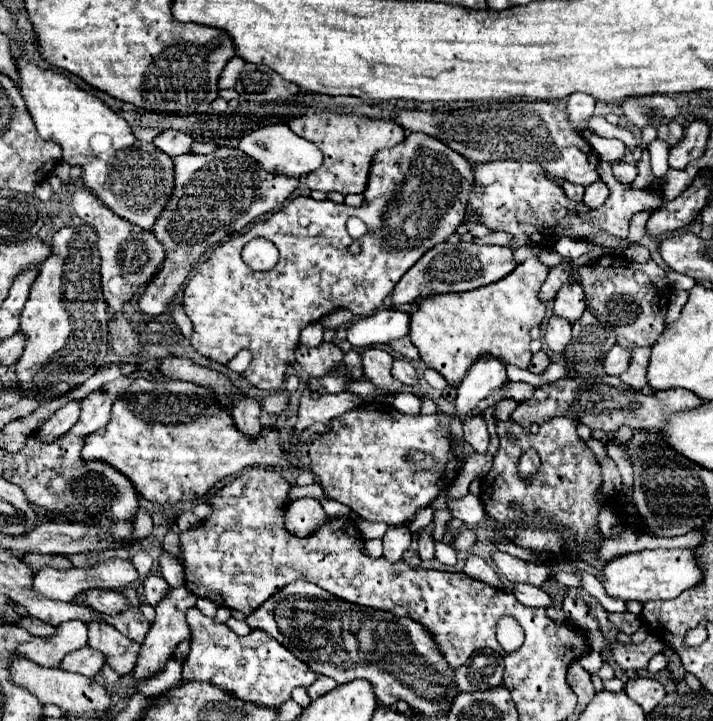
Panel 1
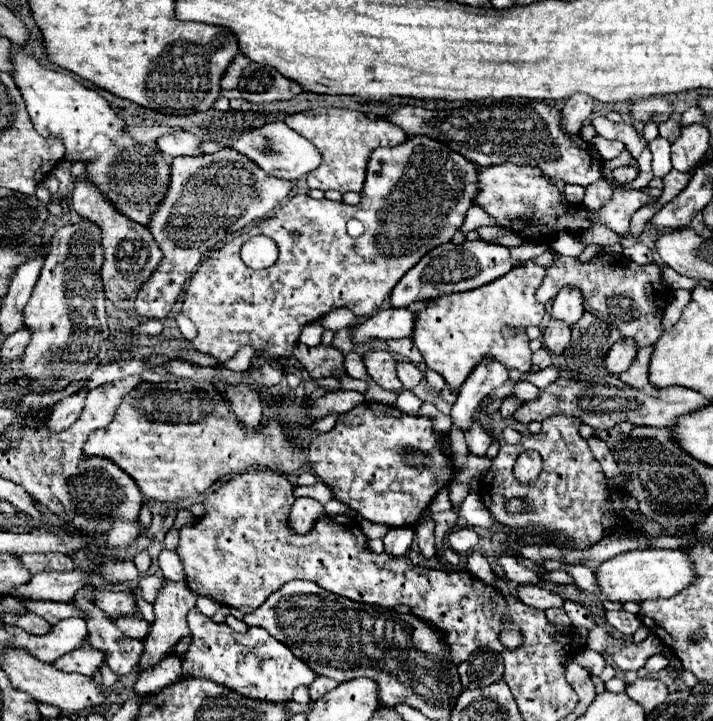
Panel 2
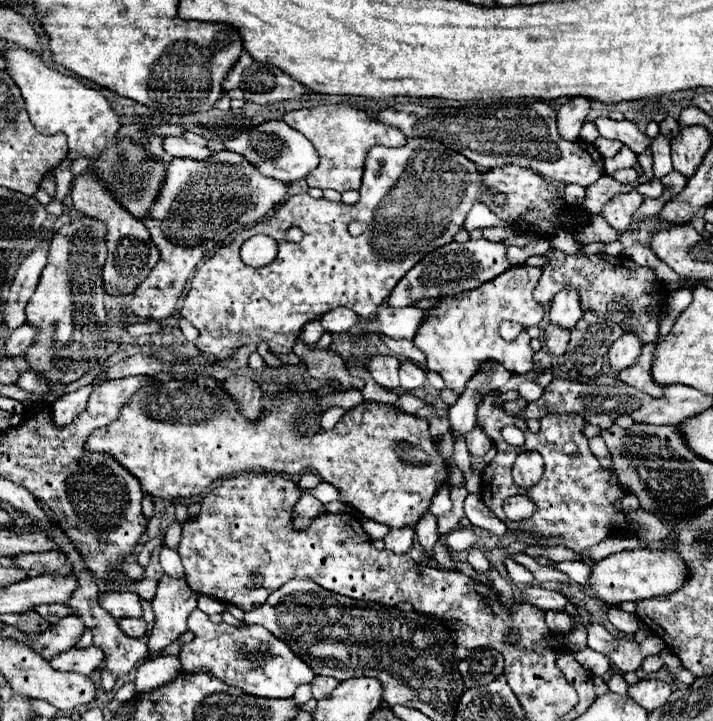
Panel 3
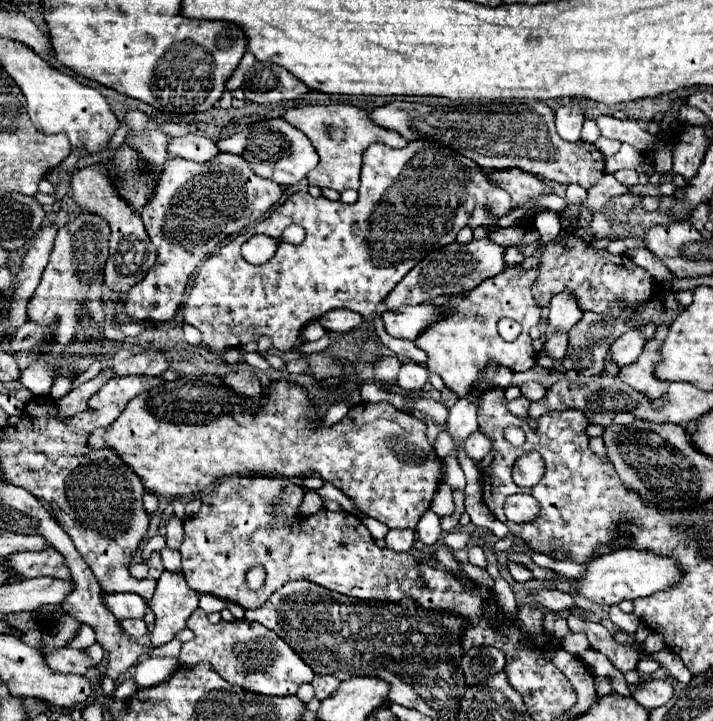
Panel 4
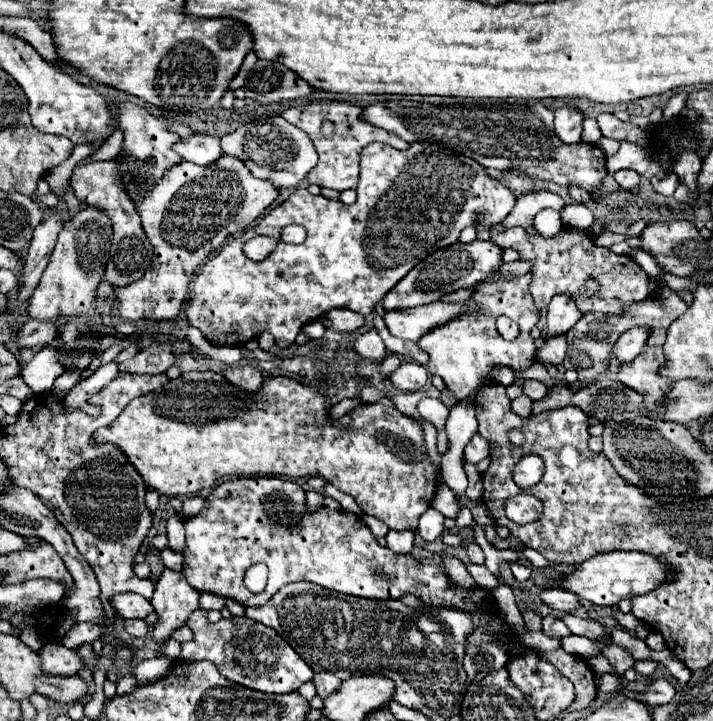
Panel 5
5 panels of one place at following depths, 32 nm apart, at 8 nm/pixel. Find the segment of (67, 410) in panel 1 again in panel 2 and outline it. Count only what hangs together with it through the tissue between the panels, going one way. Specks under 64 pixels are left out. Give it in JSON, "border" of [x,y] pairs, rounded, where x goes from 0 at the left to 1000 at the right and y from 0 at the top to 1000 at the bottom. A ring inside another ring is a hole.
{"border":[[[118,538],[118,541],[109,541],[107,546],[93,549],[84,558],[79,558],[73,566],[73,574],[67,580],[67,594],[76,599],[84,599],[84,596],[93,596],[95,588],[107,585],[107,580],[118,569],[118,555],[121,555],[123,544],[126,541]]]}

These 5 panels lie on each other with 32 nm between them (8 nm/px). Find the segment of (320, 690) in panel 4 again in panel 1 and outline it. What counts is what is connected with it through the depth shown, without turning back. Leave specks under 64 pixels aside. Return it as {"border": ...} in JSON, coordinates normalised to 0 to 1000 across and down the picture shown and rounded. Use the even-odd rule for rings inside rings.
{"border":[[[446,938],[446,943],[443,943],[438,951],[432,951],[432,965],[435,965],[438,971],[443,971],[443,968],[449,968],[452,963],[468,957],[471,951],[474,951],[474,949],[471,949],[466,940],[460,940],[460,938]]]}

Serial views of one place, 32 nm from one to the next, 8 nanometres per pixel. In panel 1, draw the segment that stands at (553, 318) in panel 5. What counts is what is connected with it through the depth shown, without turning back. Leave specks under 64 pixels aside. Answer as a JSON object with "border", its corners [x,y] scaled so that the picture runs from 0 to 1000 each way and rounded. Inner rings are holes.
{"border":[[[791,394],[777,413],[774,436],[802,449],[816,438],[819,430],[822,430],[822,416],[819,416],[819,405],[813,394]]]}

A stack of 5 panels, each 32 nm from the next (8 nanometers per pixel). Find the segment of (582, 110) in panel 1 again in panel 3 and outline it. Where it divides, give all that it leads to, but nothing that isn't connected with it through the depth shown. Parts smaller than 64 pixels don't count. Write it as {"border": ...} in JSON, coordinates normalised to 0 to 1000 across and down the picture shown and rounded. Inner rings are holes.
{"border":[[[816,133],[797,139],[783,153],[783,183],[791,194],[811,194],[813,191],[813,178],[822,166],[825,153],[827,153],[827,141]]]}

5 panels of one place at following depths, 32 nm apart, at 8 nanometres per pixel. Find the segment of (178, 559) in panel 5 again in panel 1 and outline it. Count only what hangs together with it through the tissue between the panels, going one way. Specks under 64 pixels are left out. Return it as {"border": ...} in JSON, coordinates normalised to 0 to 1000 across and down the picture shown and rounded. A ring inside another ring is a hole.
{"border":[[[227,766],[224,791],[227,791],[227,799],[236,810],[241,810],[241,813],[258,810],[258,788],[255,788],[252,777],[247,771],[241,771],[238,766]]]}

